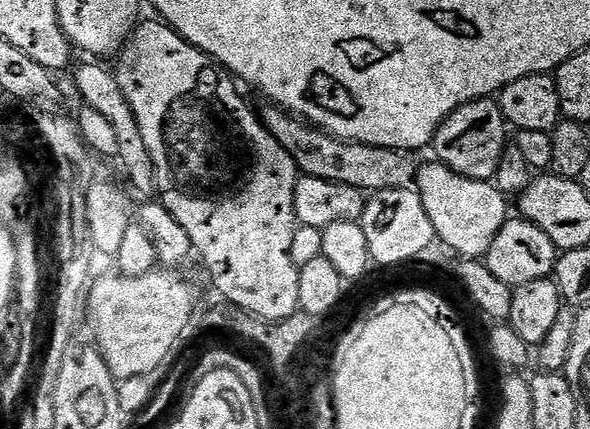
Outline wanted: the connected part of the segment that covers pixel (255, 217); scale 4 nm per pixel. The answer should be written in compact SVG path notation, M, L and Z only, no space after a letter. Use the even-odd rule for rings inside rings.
M157 17L152 18L139 22L130 33L116 56L115 74L123 97L129 102L129 107L135 113L139 133L143 133L143 145L147 145L147 153L153 162L153 170L157 172L159 191L165 194L163 205L187 233L194 252L198 256L201 254L201 259L205 262L210 277L213 278L213 287L221 294L220 298L224 302L232 304L234 308L242 307L243 310L250 311L251 314L258 315L261 319L269 319L270 324L276 324L282 319L291 317L299 310L299 268L292 259L293 238L299 226L295 211L295 189L299 178L297 163L291 157L291 153L287 153L287 149L283 149L283 145L279 145L279 141L275 141L273 134L265 128L258 112L256 115L245 104L244 97L237 92L236 85L238 86L238 84L235 82L234 76L226 71L212 55L208 55L206 51L200 51L195 45L187 42L168 23Z

